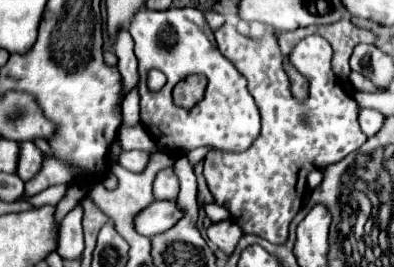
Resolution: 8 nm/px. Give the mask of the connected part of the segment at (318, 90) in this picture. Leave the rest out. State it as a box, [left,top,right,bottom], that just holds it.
[203,23,367,243]

